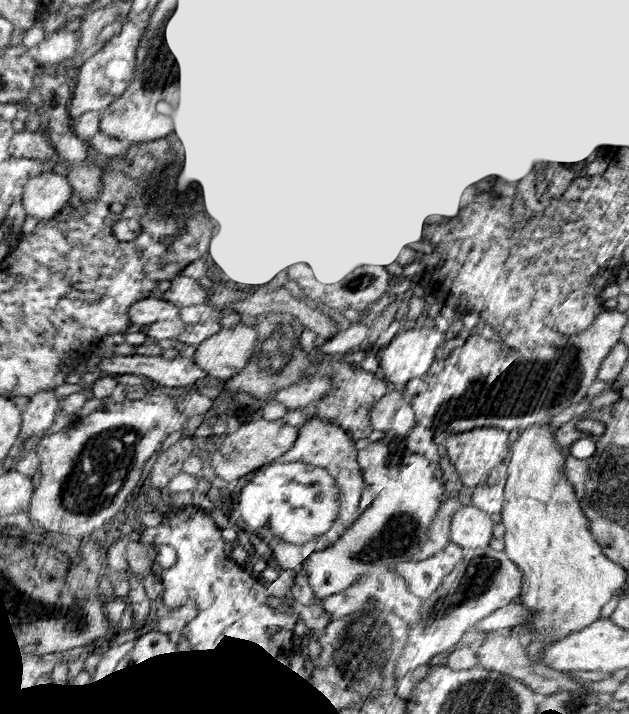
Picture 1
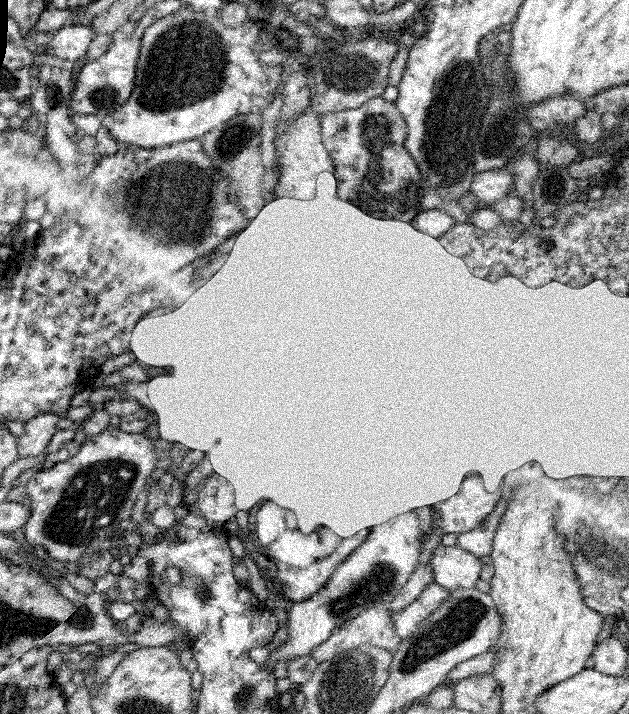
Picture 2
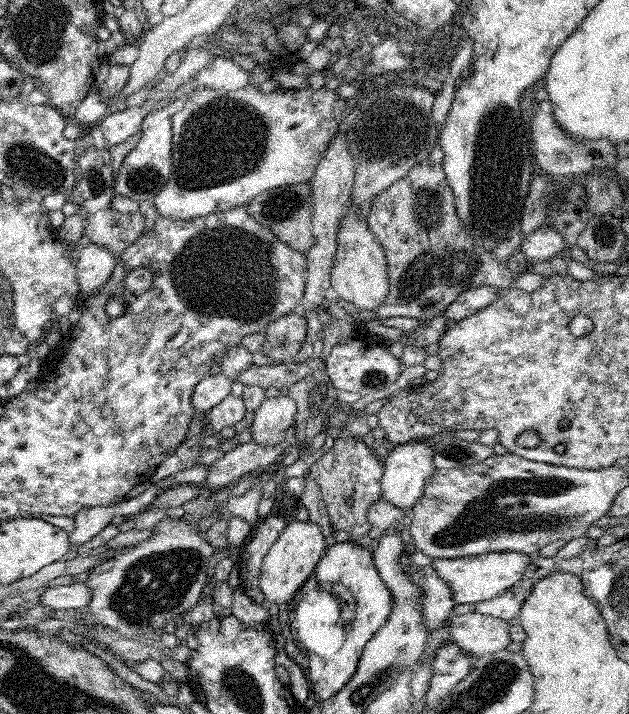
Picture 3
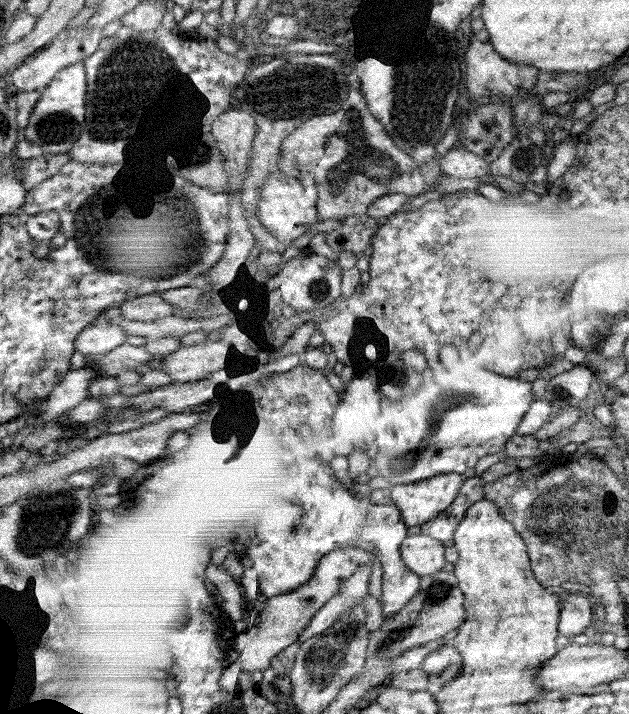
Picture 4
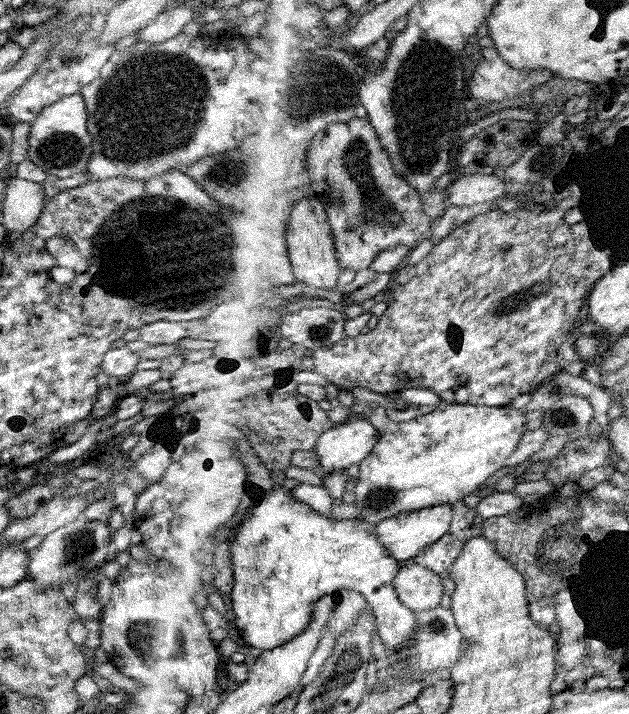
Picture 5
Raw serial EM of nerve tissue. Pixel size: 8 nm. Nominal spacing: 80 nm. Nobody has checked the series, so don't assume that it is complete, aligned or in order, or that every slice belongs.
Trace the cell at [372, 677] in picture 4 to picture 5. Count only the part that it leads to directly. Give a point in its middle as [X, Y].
[436, 647]

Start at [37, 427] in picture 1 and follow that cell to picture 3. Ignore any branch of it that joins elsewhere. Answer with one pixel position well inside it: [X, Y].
[94, 519]

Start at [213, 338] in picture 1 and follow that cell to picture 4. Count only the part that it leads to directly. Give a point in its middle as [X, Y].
[190, 364]

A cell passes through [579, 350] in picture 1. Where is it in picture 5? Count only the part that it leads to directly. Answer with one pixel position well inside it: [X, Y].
[439, 456]

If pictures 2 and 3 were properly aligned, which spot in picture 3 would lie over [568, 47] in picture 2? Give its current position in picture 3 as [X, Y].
[600, 103]

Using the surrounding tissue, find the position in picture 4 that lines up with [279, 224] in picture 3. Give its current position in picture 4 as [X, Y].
[189, 177]

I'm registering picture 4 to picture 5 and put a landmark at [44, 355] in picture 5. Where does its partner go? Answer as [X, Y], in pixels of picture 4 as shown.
[18, 329]

